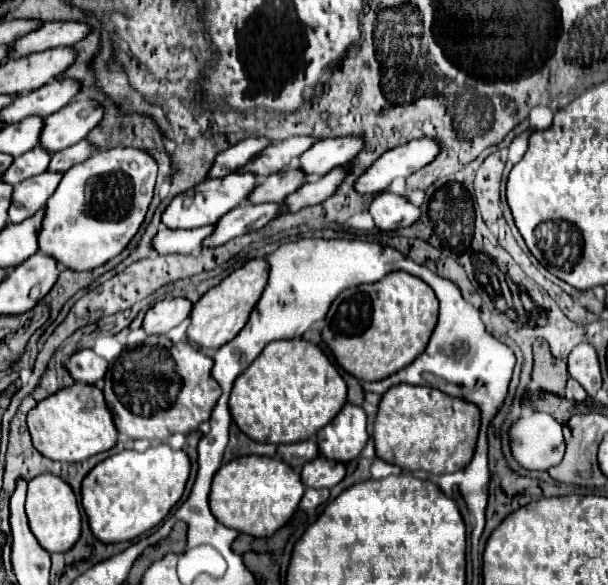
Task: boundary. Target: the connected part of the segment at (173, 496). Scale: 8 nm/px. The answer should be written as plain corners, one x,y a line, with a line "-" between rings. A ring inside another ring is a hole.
168,444
150,446
146,452
124,450
96,464
82,480
82,508
88,516
92,534
100,542
126,542
160,524
180,500
190,476
186,452
172,450

